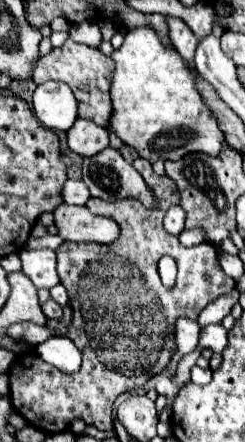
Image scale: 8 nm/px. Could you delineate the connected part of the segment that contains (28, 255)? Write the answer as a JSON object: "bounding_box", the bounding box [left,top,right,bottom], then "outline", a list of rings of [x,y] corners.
{"bounding_box":[20,249,60,289],"outline":[[[24,249],[20,253],[22,271],[30,277],[36,289],[52,289],[60,283],[60,275],[56,271],[56,251],[52,249]]]}

